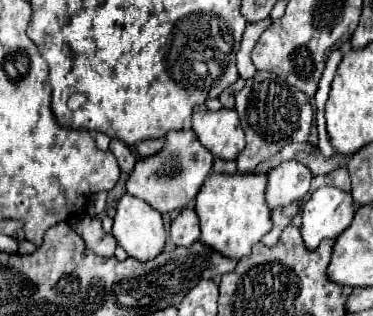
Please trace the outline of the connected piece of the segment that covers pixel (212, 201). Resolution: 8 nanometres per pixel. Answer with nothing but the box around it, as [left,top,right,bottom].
[195,174,271,260]

